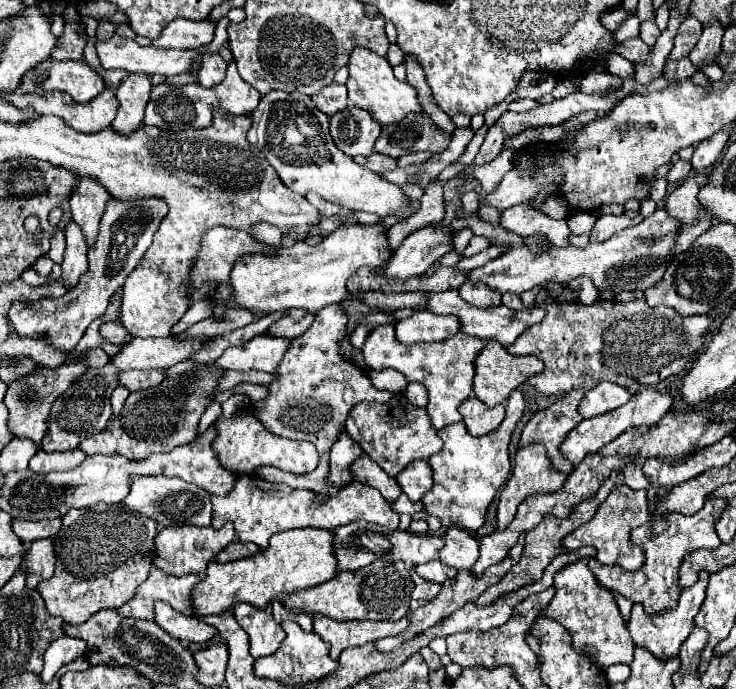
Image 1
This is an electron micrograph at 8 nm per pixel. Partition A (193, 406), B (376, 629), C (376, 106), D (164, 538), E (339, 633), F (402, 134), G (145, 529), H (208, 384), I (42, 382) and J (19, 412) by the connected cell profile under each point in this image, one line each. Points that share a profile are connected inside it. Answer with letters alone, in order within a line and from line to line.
A H
B E
C
D
F
G
I J

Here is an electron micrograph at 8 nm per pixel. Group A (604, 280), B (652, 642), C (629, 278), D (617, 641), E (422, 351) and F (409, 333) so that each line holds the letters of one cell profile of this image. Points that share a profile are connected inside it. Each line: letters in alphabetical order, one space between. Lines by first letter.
A C
B
D
E
F

